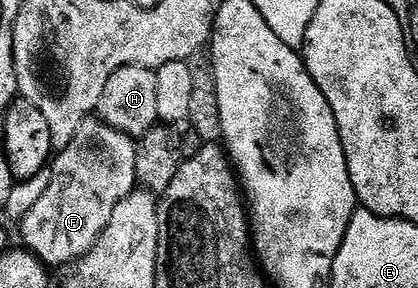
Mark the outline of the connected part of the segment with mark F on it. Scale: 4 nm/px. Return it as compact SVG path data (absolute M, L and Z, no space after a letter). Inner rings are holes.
M100 118L84 120L75 138L71 138L71 146L56 153L51 164L53 181L21 220L22 245L46 266L68 266L86 256L107 222L111 222L115 206L138 187L136 161L134 137L115 130Z

